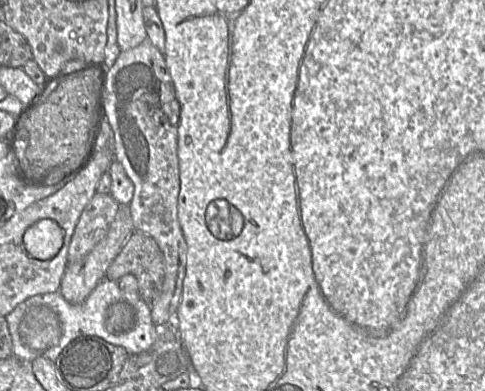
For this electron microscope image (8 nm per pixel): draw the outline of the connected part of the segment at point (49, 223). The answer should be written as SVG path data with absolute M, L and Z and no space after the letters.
M40 219L26 229L23 244L33 258L51 259L63 245L63 230L52 219Z

